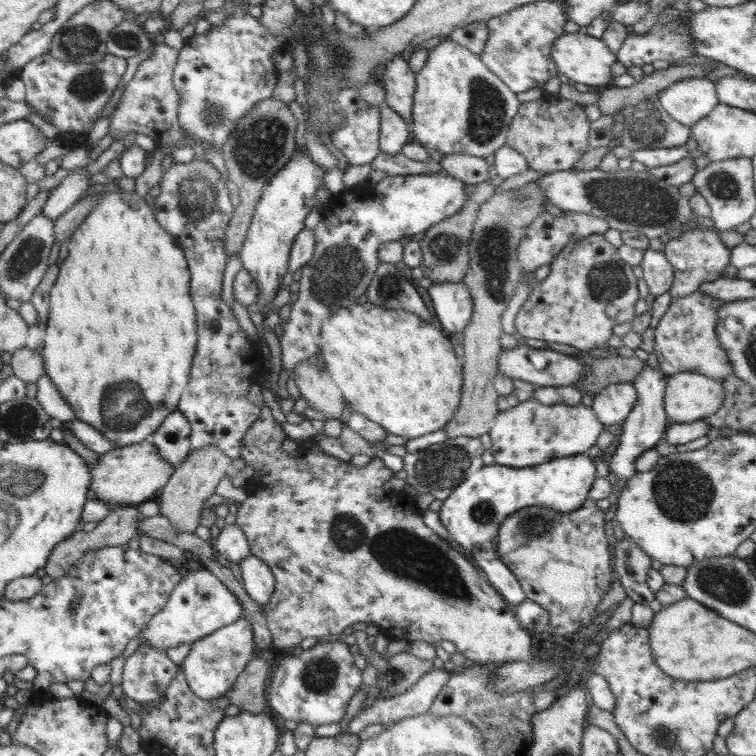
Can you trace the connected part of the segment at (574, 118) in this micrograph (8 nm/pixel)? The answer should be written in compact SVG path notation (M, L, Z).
M544 92L540 99L520 103L518 112L511 120L506 145L522 154L528 162L528 168L532 170L544 174L570 170L590 149L588 144L590 127L591 121L584 113L583 105L579 105L574 100L563 99L558 94Z

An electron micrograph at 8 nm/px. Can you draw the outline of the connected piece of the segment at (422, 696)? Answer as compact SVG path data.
M433 667L432 670L428 670L424 676L421 676L420 680L406 692L396 696L376 697L376 701L372 702L370 706L364 707L362 711L359 711L356 716L350 720L350 723L346 726L346 733L357 736L360 732L364 731L366 727L372 724L387 726L390 723L400 721L400 719L404 717L420 716L420 714L428 712L430 705L434 702L438 693L440 693L446 681L448 681L449 675L450 673L444 668Z

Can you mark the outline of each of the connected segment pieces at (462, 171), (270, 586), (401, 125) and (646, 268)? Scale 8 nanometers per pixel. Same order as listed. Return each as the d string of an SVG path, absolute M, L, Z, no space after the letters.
M454 153L444 155L439 163L450 176L462 181L470 188L484 182L488 178L489 163L484 158Z
M254 554L240 560L239 565L246 592L259 605L263 606L268 603L275 589L275 578L270 567L266 566L260 558L256 558Z
M386 104L380 106L379 149L389 155L401 152L402 146L411 140L408 123Z
M648 247L644 251L644 259L641 263L644 276L642 279L646 281L650 294L659 297L660 295L669 292L674 283L674 270L667 262L663 252L650 250Z

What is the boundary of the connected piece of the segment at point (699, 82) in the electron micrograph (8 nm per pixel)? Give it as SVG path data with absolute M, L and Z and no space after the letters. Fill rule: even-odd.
M686 77L658 94L662 108L674 120L691 127L719 103L715 83L708 78Z

